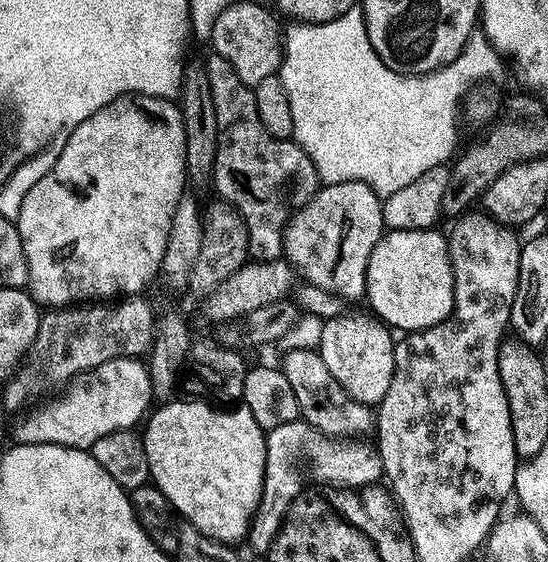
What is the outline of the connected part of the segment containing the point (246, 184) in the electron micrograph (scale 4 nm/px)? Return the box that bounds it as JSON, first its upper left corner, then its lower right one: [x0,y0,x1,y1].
[204,55,319,261]

